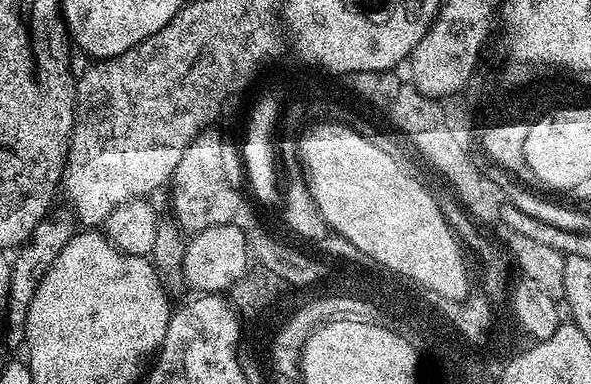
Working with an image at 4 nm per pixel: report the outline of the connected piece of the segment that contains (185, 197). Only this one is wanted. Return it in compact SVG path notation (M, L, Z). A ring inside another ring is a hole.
M203 129L186 147L177 155L178 167L172 179L174 186L174 210L172 217L183 231L199 234L204 228L213 226L228 226L235 221L238 209L242 206L242 188L244 192L243 160L237 145L230 143L218 130Z

